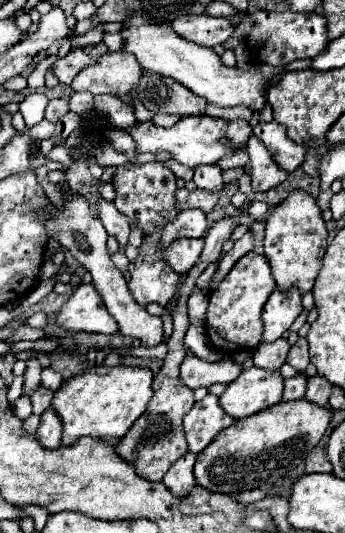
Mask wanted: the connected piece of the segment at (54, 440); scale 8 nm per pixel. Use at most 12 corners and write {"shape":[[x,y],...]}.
{"shape":[[52,407],[40,417],[36,435],[44,447],[60,447],[60,417]]}

